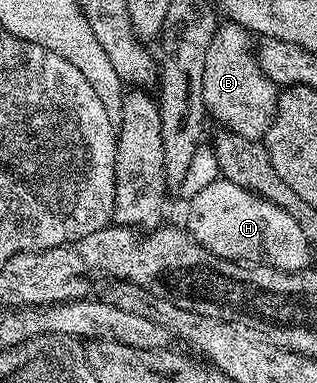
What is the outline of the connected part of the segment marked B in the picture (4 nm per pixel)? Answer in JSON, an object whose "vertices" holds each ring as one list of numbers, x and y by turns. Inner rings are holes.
{"vertices":[[224,22,217,27,210,50,206,50,206,66,202,66,202,98,207,115,224,124,220,126,227,131,242,138,263,141,276,116,278,86,262,74,252,40,250,33,237,24]]}

